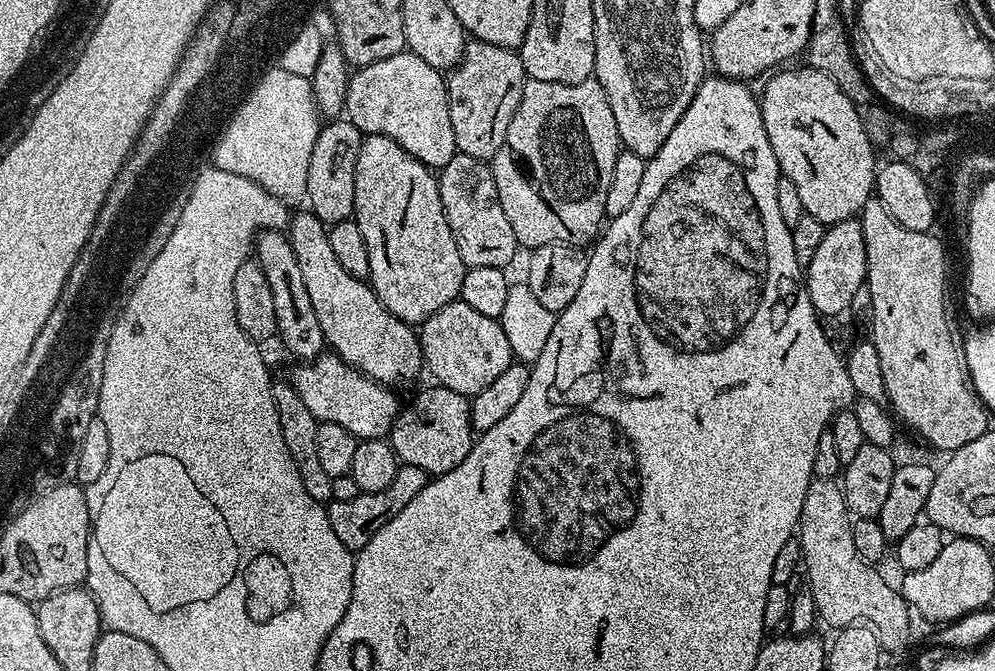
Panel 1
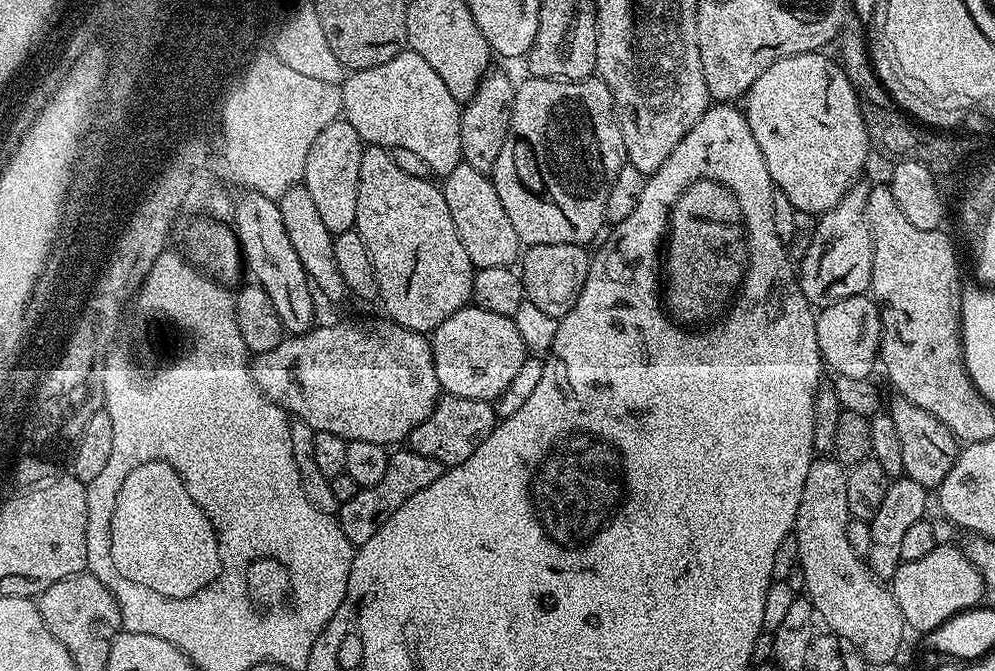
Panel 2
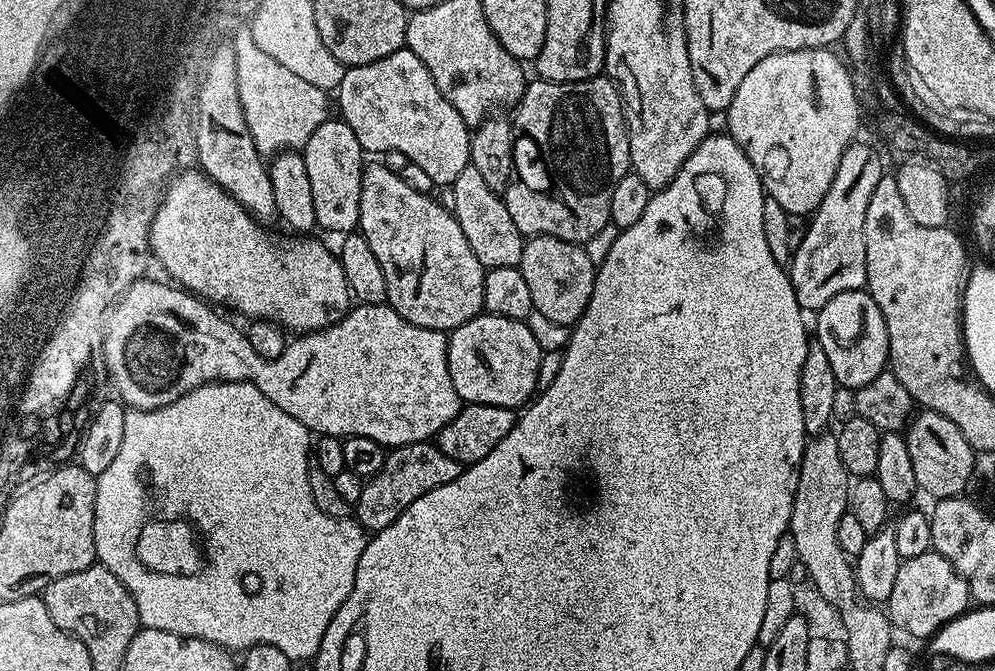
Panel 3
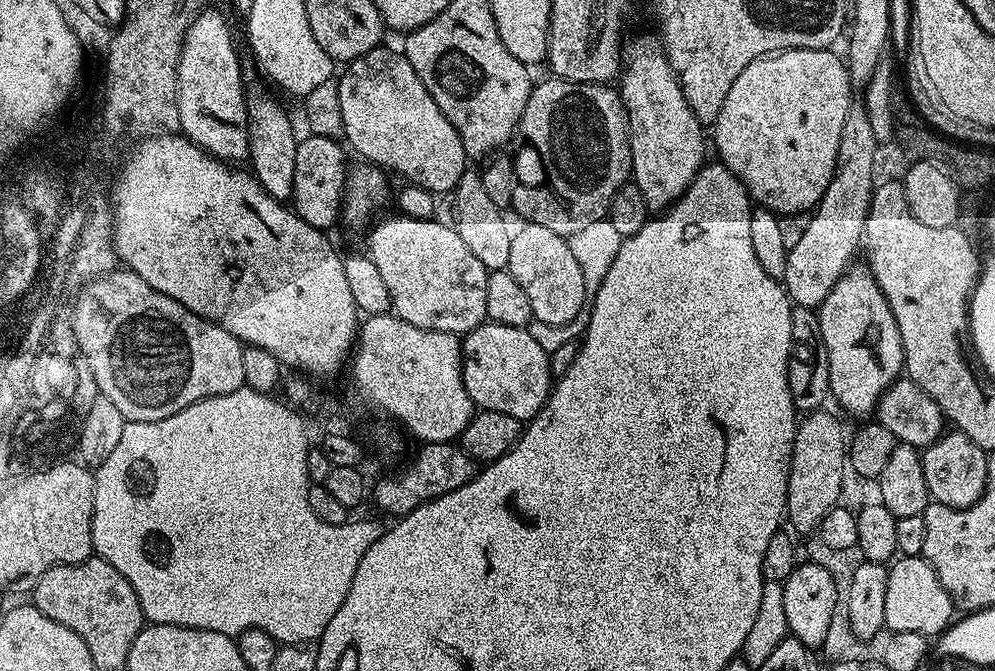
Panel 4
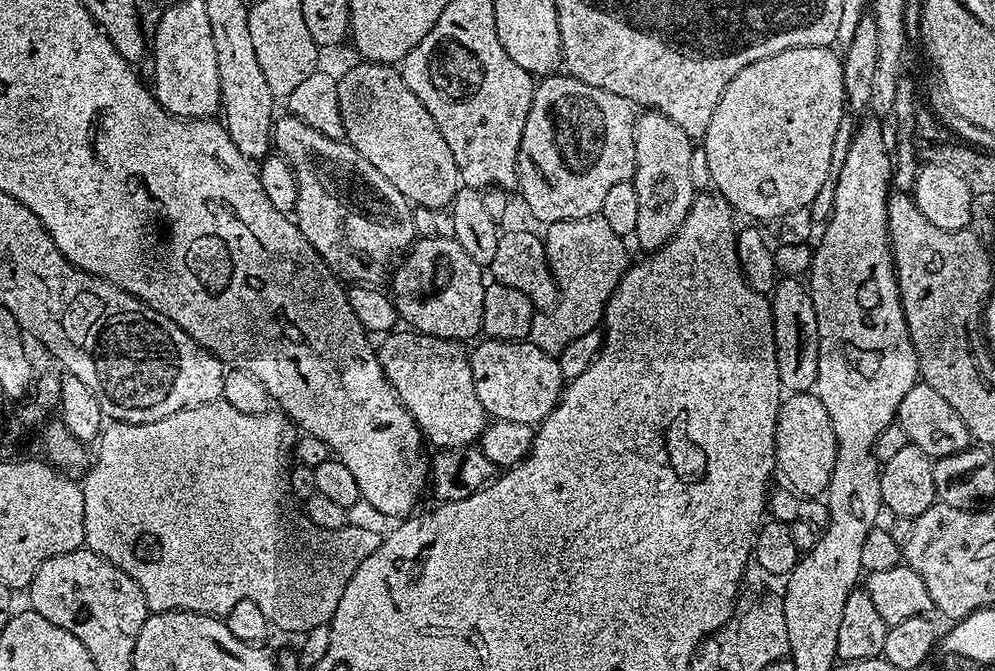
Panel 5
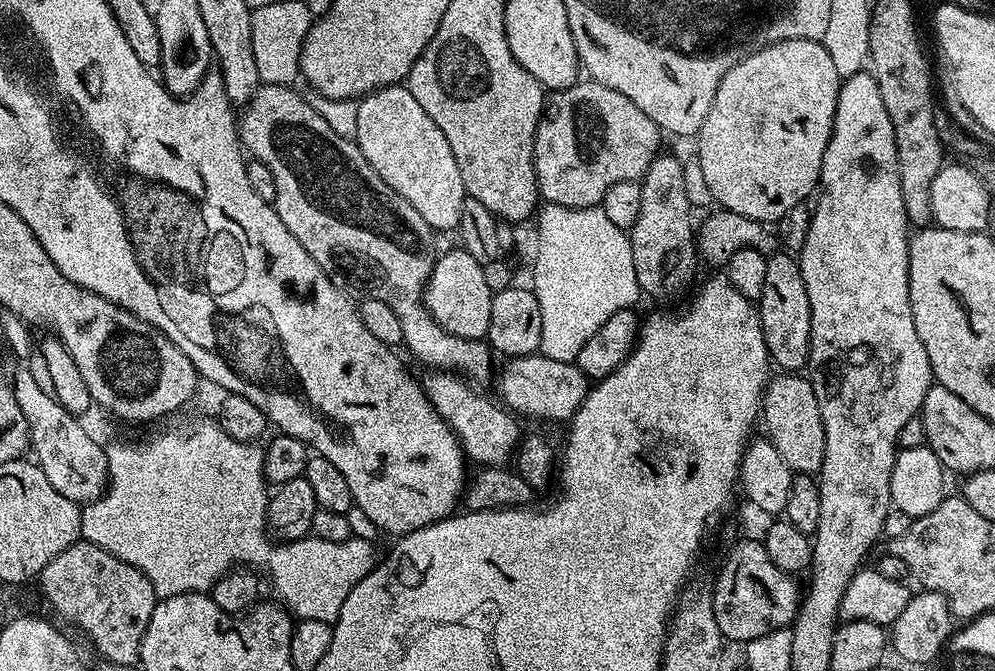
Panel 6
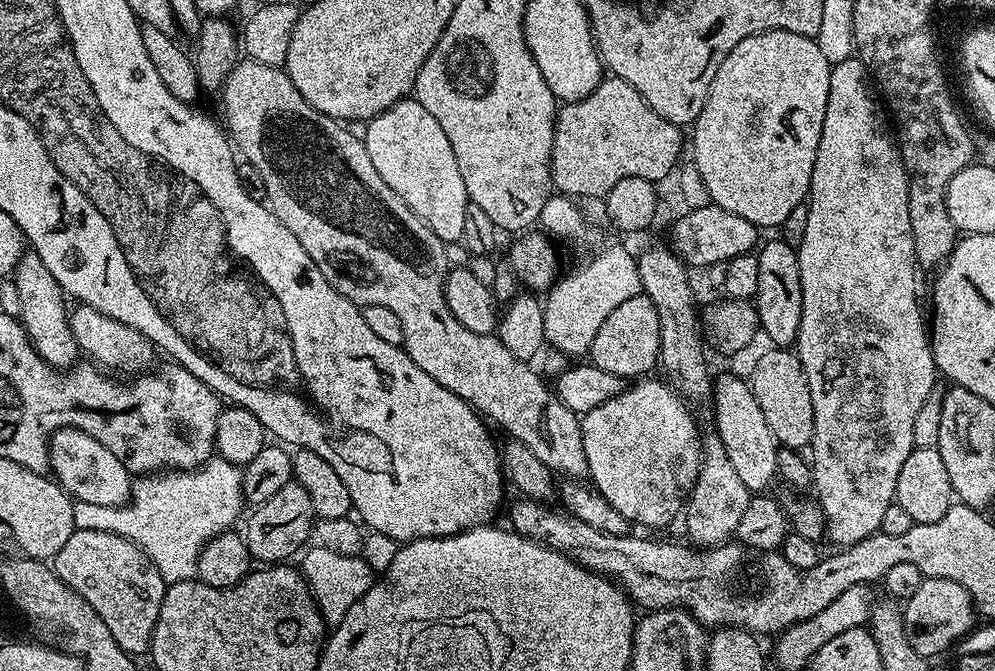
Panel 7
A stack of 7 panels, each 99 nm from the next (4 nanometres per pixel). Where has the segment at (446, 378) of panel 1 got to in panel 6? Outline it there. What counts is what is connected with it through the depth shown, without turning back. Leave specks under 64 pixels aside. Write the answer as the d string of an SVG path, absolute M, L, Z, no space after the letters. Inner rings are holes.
M537 354L535 356L514 356L503 361L504 369L499 369L500 396L503 407L517 417L533 416L540 420L571 421L572 415L588 397L590 381L575 363L558 362L554 358ZM504 399L504 400L503 400Z

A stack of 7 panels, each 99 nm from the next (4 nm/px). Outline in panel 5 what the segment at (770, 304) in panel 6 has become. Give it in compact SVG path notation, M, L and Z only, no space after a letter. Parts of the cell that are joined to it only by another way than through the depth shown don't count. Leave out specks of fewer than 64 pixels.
M780 278L770 299L781 389L788 394L811 392L818 378L818 314L814 314L812 294L799 279Z

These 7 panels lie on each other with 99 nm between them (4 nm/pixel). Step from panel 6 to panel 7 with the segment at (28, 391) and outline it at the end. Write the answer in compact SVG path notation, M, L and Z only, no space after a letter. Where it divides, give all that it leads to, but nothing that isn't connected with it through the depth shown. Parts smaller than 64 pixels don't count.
M64 427L54 432L49 440L48 461L60 487L81 504L121 508L131 499L134 482L128 468L112 450L84 431Z

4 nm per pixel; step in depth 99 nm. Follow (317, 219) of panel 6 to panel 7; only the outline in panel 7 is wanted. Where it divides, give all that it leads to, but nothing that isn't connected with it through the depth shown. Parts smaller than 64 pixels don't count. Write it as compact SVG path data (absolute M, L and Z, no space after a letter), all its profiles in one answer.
M241 59L230 70L228 77L224 79L223 92L225 116L223 119L226 121L226 131L231 143L238 149L239 155L247 163L254 165L258 174L262 174L262 182L266 182L266 194L268 195L267 207L272 209L273 214L278 218L278 222L282 222L282 226L286 226L286 230L290 230L290 234L294 234L294 238L298 238L298 242L302 242L302 250L306 250L306 254L310 254L314 266L326 278L326 282L330 282L330 286L334 286L334 290L338 290L338 294L342 294L357 306L387 306L402 321L402 338L404 339L402 347L408 353L408 357L414 362L418 362L418 366L422 366L422 370L426 370L426 374L430 374L430 378L434 378L434 382L446 386L446 390L461 396L467 404L471 404L481 416L487 418L493 425L496 423L498 427L505 428L511 439L522 441L526 450L530 450L530 454L534 454L534 458L538 458L538 462L542 462L552 473L559 474L564 478L587 477L588 463L586 462L584 435L580 429L581 417L569 410L556 397L549 381L547 384L532 369L533 365L529 361L514 358L514 354L510 354L510 350L506 350L506 346L502 346L499 335L474 334L474 330L466 330L466 326L462 326L462 322L458 322L458 318L454 318L454 314L450 314L448 303L444 297L444 281L450 271L448 252L444 249L447 248L445 241L439 240L434 234L434 230L430 230L430 226L426 226L422 222L422 218L418 218L418 214L414 214L414 210L410 210L410 206L406 206L406 202L402 202L402 198L398 198L398 194L394 194L394 190L390 190L390 186L386 186L386 182L382 182L378 170L374 170L374 162L370 162L370 154L366 154L363 139L357 133L355 136L348 129L351 127L345 126L341 121L314 110L314 106L310 106L310 102L306 102L302 98L302 94L298 94L298 86L294 86L294 82L290 82L288 73L284 71L283 67L275 68L274 66L259 64L257 60Z

